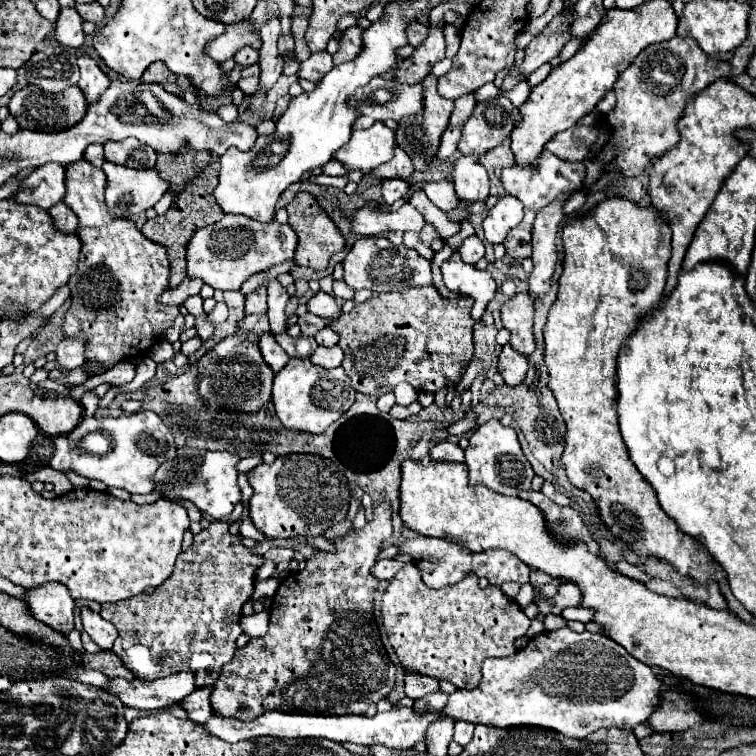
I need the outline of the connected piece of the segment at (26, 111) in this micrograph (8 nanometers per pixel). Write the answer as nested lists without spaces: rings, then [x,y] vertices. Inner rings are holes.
[[[26,86],[18,90],[8,104],[8,110],[18,120],[20,128],[36,130],[36,132],[60,132],[64,128],[70,128],[86,116],[86,108],[88,108],[88,102],[84,100],[84,94],[80,92],[78,86],[70,86],[58,94],[50,94],[50,92],[44,92],[42,88]]]

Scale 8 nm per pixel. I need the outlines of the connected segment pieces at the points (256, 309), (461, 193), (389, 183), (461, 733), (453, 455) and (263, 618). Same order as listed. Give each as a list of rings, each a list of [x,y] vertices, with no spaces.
[[[266,288],[246,298],[246,314],[266,314]]]
[[[458,156],[454,168],[454,188],[460,200],[476,202],[486,200],[488,194],[488,172],[474,156]]]
[[[394,178],[394,180],[384,180],[384,182],[382,182],[382,196],[384,196],[384,202],[386,202],[388,206],[392,206],[392,204],[394,204],[398,198],[402,198],[406,192],[408,192],[408,182],[404,182],[404,180]]]
[[[455,722],[454,724],[454,740],[460,746],[466,746],[474,736],[474,724],[470,722]]]
[[[446,440],[446,444],[436,444],[430,450],[430,460],[434,462],[464,462],[464,450],[458,444]]]
[[[262,610],[262,612],[252,614],[252,616],[242,616],[240,626],[242,626],[244,634],[248,634],[250,638],[264,636],[268,632],[268,612]]]

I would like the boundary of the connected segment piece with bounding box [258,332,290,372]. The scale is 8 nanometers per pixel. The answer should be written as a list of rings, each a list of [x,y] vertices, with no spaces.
[[[264,332],[264,334],[260,336],[260,340],[258,340],[258,346],[260,346],[260,350],[262,350],[264,360],[268,362],[268,366],[270,366],[274,372],[280,372],[280,370],[286,366],[286,362],[290,360],[290,356],[288,356],[288,354],[282,350],[282,346],[274,340],[272,332]]]

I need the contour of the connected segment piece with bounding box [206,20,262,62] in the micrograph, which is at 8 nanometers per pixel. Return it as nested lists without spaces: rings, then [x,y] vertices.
[[[246,20],[238,22],[238,24],[228,24],[226,32],[222,36],[218,36],[210,44],[206,44],[206,54],[212,56],[216,62],[224,62],[226,58],[232,58],[236,54],[236,50],[240,50],[242,46],[254,46],[254,48],[262,46],[258,34],[252,32],[252,28]]]

